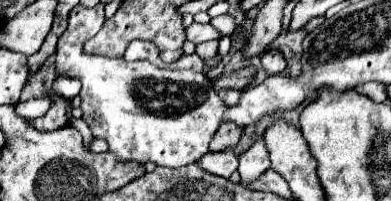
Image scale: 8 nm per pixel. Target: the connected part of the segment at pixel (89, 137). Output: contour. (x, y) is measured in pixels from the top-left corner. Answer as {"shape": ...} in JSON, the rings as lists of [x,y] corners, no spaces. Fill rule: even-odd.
{"shape":[[[69,106],[67,109],[67,119],[68,123],[71,126],[75,126],[79,132],[81,132],[81,136],[83,136],[83,140],[85,140],[85,150],[91,150],[91,142],[93,142],[93,134],[91,134],[91,130],[89,130],[89,126],[85,124],[85,120],[73,120],[71,116],[72,106]]]}

